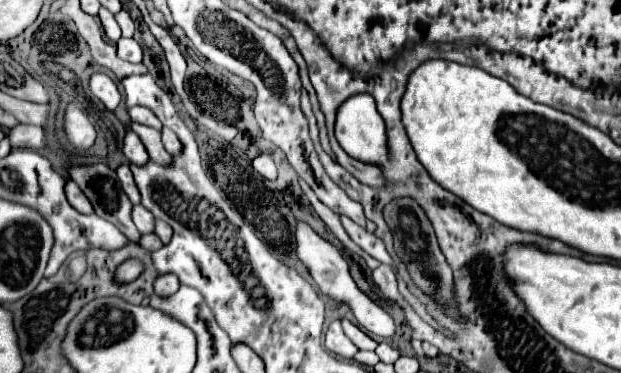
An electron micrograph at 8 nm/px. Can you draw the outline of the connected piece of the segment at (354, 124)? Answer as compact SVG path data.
M356 94L348 98L348 102L344 102L336 118L336 138L340 146L346 150L346 154L350 154L352 158L372 166L380 166L384 162L384 156L388 154L386 124L384 118L378 114L374 98L370 94Z

